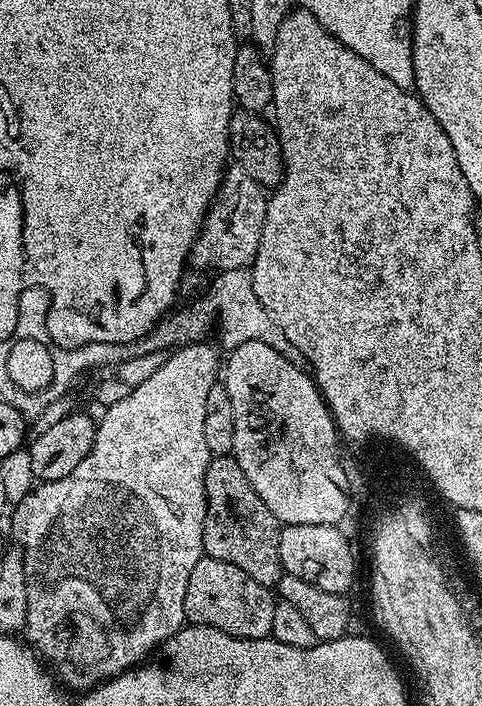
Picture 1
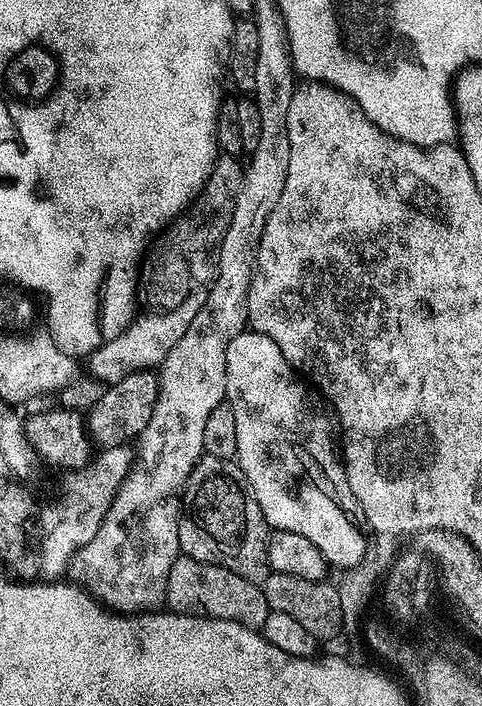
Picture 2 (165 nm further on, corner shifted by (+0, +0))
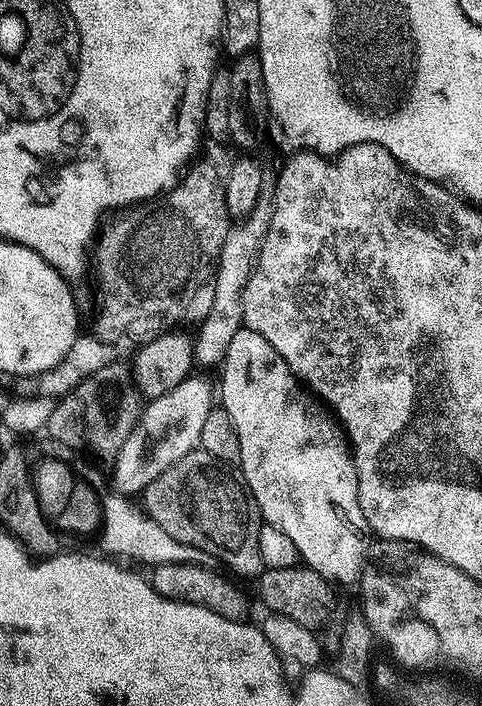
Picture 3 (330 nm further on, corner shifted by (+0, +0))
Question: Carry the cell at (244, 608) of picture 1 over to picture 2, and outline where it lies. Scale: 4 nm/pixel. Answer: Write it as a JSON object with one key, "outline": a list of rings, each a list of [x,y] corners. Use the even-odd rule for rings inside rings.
{"outline":[[[183,554],[177,556],[174,566],[170,568],[166,594],[166,604],[171,611],[180,612],[183,616],[199,616],[205,620],[238,622],[238,626],[243,628],[263,629],[270,611],[261,585],[246,582],[246,578],[234,574],[234,570],[198,562]]]}

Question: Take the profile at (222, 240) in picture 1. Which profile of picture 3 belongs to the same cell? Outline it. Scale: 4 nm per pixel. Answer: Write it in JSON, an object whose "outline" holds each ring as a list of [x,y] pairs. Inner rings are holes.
{"outline":[[[208,140],[205,145],[199,155],[191,161],[187,171],[172,185],[165,204],[146,209],[144,216],[135,216],[132,213],[135,211],[132,210],[121,211],[113,215],[116,217],[105,228],[103,225],[99,229],[100,241],[96,244],[94,336],[101,345],[149,344],[163,332],[175,329],[179,325],[176,323],[179,322],[180,315],[182,318],[187,313],[188,303],[198,288],[207,285],[213,279],[230,227],[230,217],[226,210],[226,182],[230,178],[234,160],[233,157],[228,157],[229,149],[221,141]]]}

